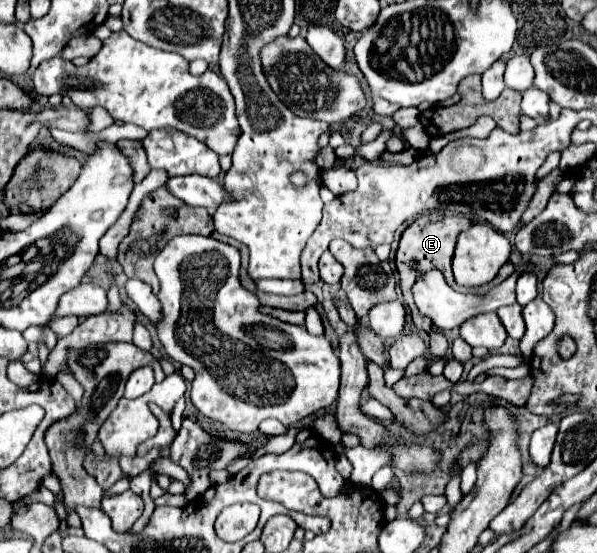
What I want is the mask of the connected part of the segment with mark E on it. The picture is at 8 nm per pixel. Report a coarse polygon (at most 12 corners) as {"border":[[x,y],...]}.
{"border":[[422,213],[406,227],[396,253],[400,289],[416,327],[410,269],[440,269],[452,287],[462,215]]}

